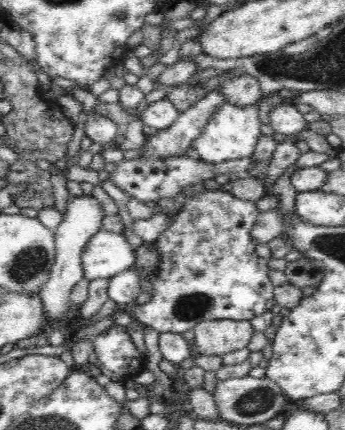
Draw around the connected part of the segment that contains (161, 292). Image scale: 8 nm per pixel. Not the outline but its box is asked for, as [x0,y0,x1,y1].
[131,184,275,333]

